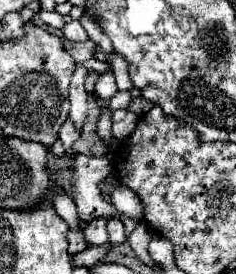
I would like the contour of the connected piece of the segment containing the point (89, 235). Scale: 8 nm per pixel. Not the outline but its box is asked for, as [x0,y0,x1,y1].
[84,218,108,246]

